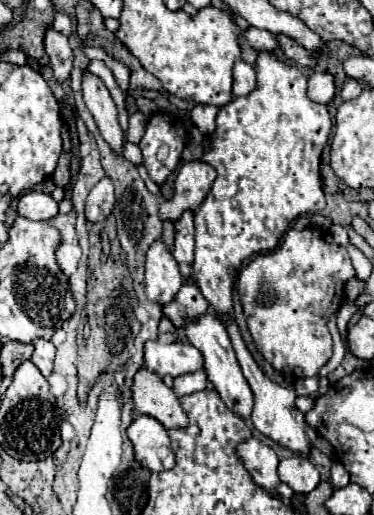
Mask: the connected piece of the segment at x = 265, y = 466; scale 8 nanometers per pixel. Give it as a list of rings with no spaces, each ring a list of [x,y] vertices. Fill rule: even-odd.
[[[248,438],[240,442],[234,452],[258,486],[266,490],[274,490],[280,484],[280,478],[276,474],[278,456],[274,454],[272,448],[268,448],[256,438]]]

